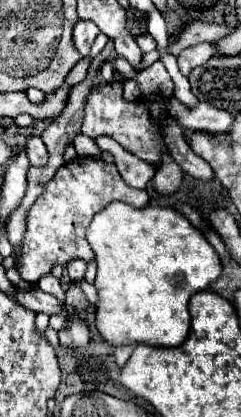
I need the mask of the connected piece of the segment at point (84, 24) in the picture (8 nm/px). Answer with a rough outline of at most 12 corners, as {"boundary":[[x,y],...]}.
{"boundary":[[89,20],[73,28],[73,44],[79,54],[89,56],[99,28]]}

